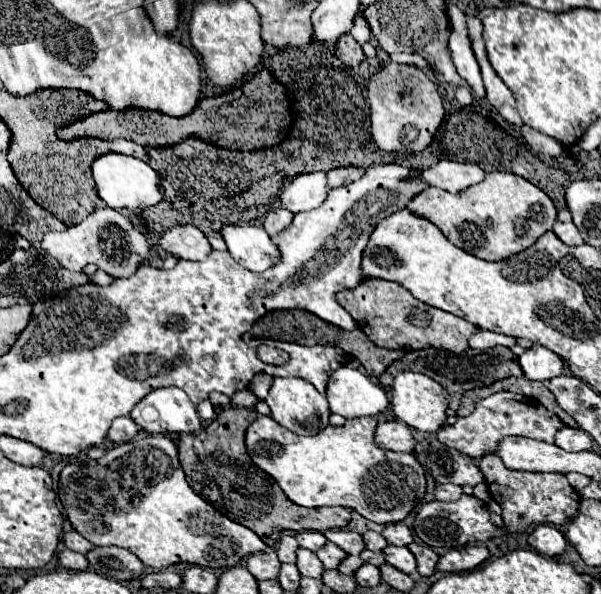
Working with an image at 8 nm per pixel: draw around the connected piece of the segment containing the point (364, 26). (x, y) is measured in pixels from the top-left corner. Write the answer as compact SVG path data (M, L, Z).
M356 17L356 19L354 19L354 27L352 27L350 35L352 35L360 45L364 45L366 41L370 41L370 27L368 27L368 23L366 23L364 17Z

